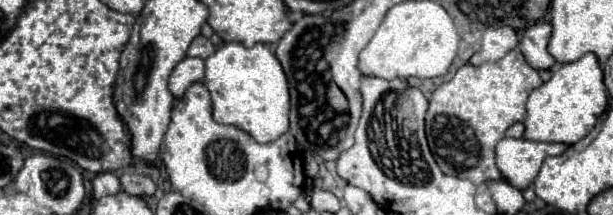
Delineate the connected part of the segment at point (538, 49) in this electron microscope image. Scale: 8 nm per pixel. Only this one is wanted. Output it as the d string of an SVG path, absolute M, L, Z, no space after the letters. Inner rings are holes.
M536 21L534 25L530 25L524 31L524 35L518 43L518 49L524 53L530 67L534 67L538 71L540 69L550 69L554 65L554 57L546 49L550 33L552 33L552 27L548 23Z

